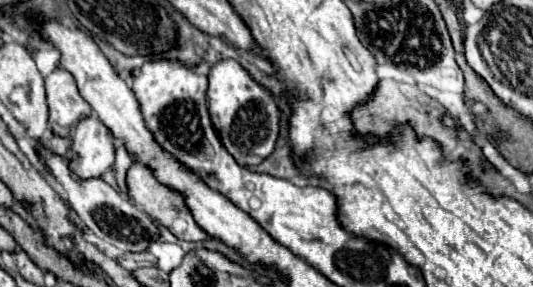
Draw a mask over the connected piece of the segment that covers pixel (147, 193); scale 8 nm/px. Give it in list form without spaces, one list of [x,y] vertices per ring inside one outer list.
[[[134,161],[132,167],[128,169],[126,185],[128,185],[130,201],[134,205],[138,205],[142,211],[146,211],[152,219],[162,223],[178,239],[184,239],[184,241],[204,241],[204,239],[208,239],[206,233],[202,233],[202,229],[198,229],[198,225],[194,225],[194,219],[190,217],[190,211],[186,209],[182,197],[178,197],[178,193],[174,193],[172,189],[166,189],[164,185],[160,185],[154,179],[154,175],[150,173],[150,169],[146,169],[146,165],[142,165],[140,161]]]

